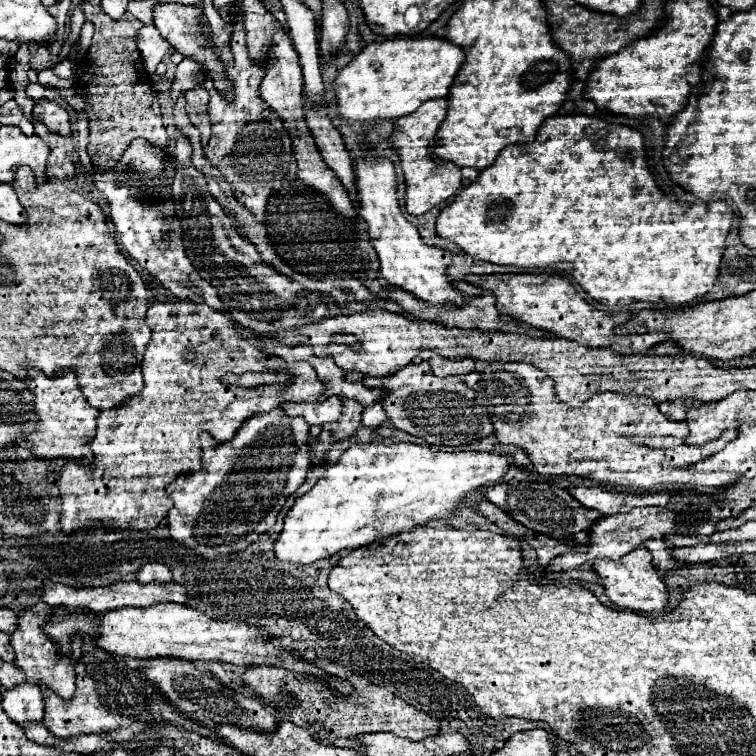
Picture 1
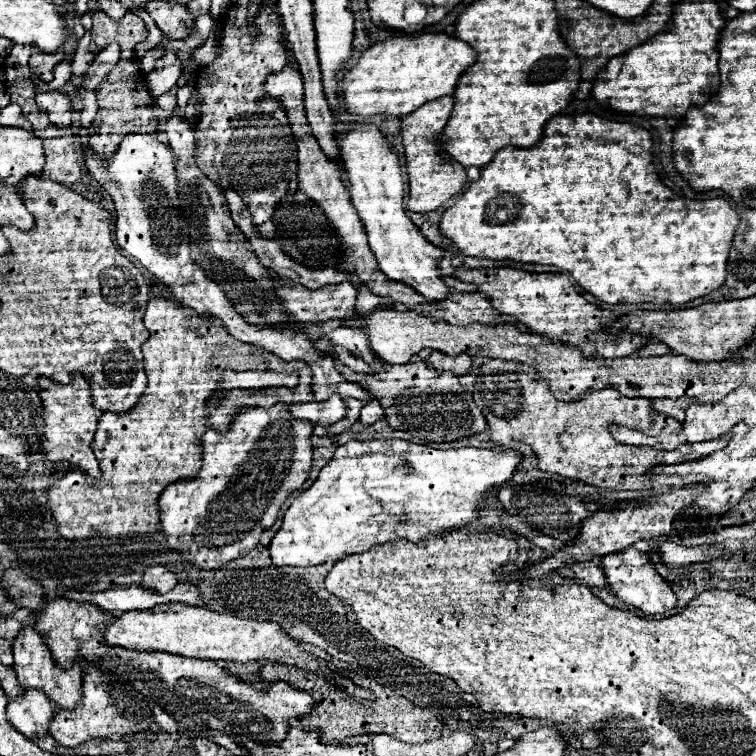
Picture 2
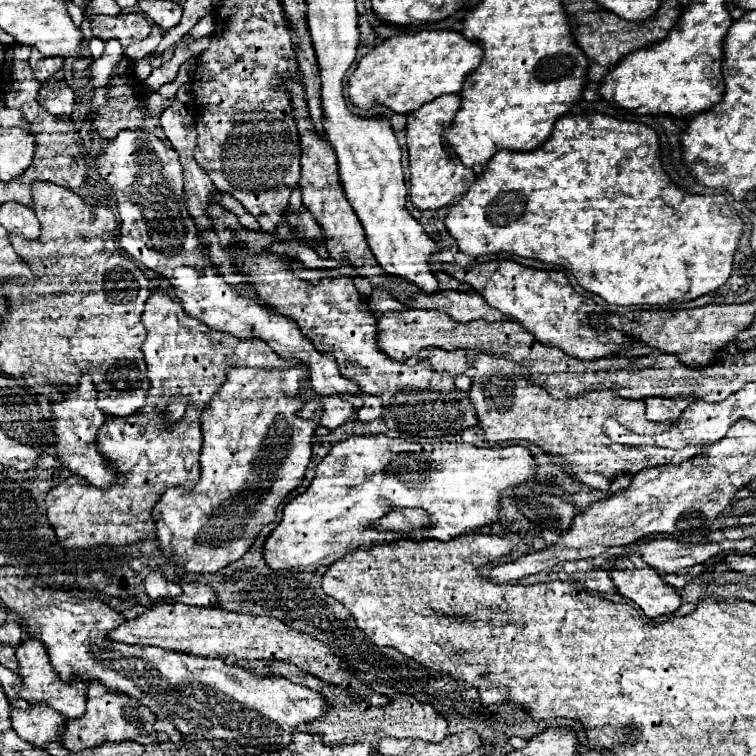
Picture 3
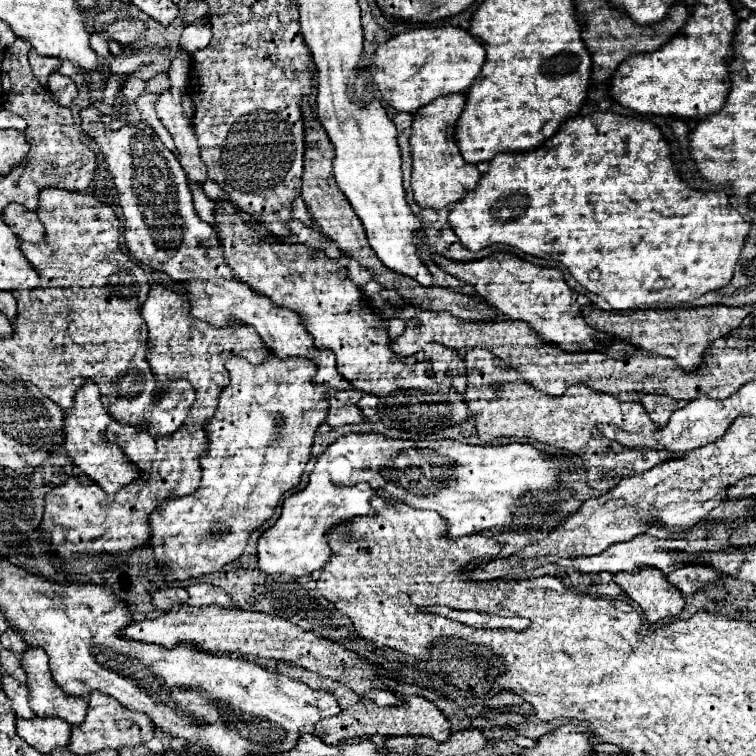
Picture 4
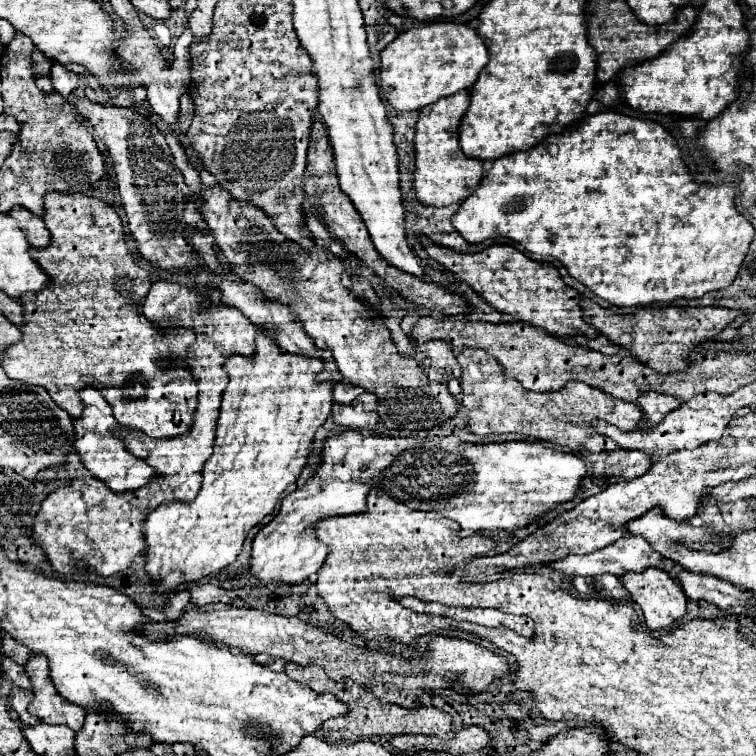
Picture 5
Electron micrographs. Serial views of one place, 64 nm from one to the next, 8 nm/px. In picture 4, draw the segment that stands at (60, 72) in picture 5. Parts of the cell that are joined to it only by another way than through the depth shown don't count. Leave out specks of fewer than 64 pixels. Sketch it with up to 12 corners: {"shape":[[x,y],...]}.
{"shape":[[52,74],[46,90],[60,106],[72,106],[78,96],[68,76]]}

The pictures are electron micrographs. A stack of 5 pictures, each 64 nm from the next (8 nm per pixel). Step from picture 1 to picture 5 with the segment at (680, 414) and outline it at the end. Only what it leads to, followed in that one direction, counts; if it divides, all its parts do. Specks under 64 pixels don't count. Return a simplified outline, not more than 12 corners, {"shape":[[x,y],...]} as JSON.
{"shape":[[644,392],[638,406],[650,424],[660,424],[682,402],[674,396]]}

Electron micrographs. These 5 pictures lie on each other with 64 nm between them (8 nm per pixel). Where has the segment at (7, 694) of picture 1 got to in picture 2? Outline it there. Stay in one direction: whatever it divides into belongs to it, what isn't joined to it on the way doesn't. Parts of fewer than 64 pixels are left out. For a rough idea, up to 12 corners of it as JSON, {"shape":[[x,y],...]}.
{"shape":[[30,688],[6,716],[28,738],[46,734],[56,704]]}

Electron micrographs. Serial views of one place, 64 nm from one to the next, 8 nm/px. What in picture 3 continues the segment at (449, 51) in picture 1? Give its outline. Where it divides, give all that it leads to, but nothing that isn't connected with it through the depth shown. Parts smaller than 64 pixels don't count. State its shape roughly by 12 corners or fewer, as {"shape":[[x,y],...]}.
{"shape":[[460,32],[398,34],[360,58],[348,98],[410,114],[458,94],[480,58]]}

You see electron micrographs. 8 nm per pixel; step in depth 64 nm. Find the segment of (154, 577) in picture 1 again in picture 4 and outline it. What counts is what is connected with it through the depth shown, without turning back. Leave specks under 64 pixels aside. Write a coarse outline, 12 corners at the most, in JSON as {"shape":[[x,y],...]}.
{"shape":[[183,587],[152,588],[152,604],[158,610],[184,604]]}

